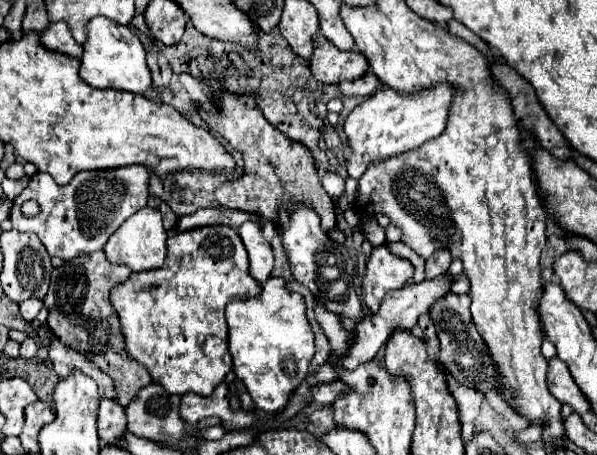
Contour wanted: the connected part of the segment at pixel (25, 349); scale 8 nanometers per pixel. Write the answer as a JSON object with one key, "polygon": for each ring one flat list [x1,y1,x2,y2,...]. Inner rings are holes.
{"polygon":[[26,338,22,344,20,344,20,358,34,358,38,352,38,344,34,338]]}

